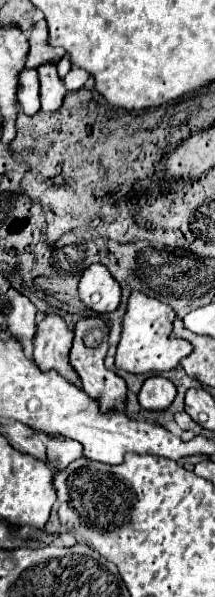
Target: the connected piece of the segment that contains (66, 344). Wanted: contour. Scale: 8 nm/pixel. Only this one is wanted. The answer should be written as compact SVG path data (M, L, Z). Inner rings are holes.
M47 313L39 323L37 331L33 337L33 347L35 347L35 363L43 371L55 369L61 373L67 381L77 383L79 377L69 365L69 349L73 341L73 331L67 327L61 315Z

